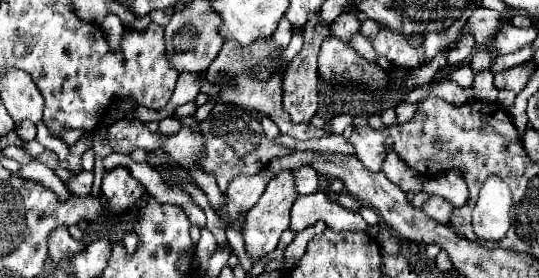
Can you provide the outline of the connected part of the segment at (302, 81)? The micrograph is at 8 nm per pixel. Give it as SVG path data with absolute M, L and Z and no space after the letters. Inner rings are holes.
M310 16L304 26L304 48L294 56L284 70L284 110L290 114L292 122L308 124L318 110L318 50L320 42L328 36L328 26L320 22L318 16Z

